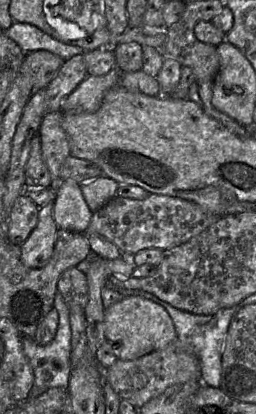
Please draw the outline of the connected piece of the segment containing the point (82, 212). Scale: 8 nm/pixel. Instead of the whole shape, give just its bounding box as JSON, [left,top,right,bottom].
[53,180,93,233]

